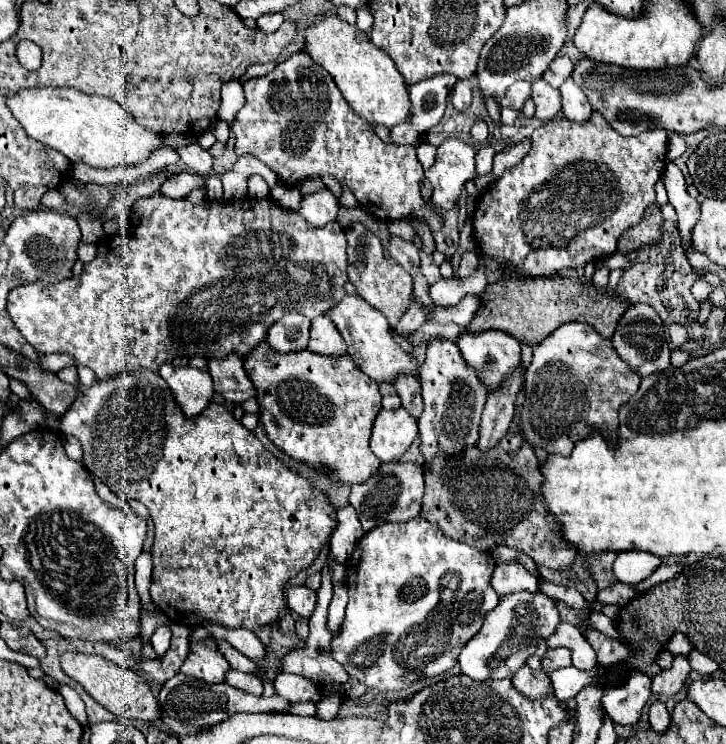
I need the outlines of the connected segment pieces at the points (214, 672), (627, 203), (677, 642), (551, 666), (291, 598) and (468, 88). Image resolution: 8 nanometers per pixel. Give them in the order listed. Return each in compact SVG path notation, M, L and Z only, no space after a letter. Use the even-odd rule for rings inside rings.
M190 637L188 645L190 645L190 653L182 665L182 673L192 675L196 679L202 679L206 683L224 681L224 675L226 675L230 665L224 659L224 655L220 653L214 639L196 641Z
M594 111L590 121L580 125L580 123L574 123L574 121L568 121L568 119L556 119L556 121L550 121L550 123L544 123L542 127L538 127L534 133L532 133L532 147L530 151L526 153L526 157L510 167L508 171L504 171L502 179L494 181L486 191L480 193L478 201L476 201L476 211L474 211L474 239L476 239L476 245L480 245L480 251L482 255L486 257L492 257L496 259L506 271L508 275L506 277L518 277L518 279L534 279L534 277L552 277L556 275L558 271L562 269L570 269L570 267L578 267L578 265L586 265L590 261L600 261L604 257L610 257L618 245L618 237L630 229L632 225L638 225L638 221L642 219L644 211L648 205L652 205L656 201L656 195L654 195L654 183L662 177L664 173L664 161L666 161L666 143L668 143L668 135L664 129L654 129L654 131L646 131L646 133L640 133L636 137L622 137L618 135L610 123L598 113Z
M674 635L672 641L666 645L666 649L672 655L688 655L692 651L692 643L690 639L686 639L686 635Z
M566 647L548 649L542 659L542 667L546 673L552 673L554 669L568 667L568 665L572 665L572 657L570 657L570 649L566 649Z
M305 585L288 587L288 607L296 615L310 618L316 605L316 593ZM298 593L298 595L296 595Z
M470 79L456 81L456 85L452 89L452 103L454 103L456 111L466 111L470 107L470 101L472 101L472 83L470 83Z

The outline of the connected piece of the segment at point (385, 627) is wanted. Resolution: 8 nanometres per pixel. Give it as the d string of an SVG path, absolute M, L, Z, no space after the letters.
M422 515L406 523L386 523L368 531L352 557L348 567L348 607L338 635L330 641L328 651L350 677L358 679L370 689L396 691L406 689L422 677L438 677L456 665L464 647L482 627L490 609L498 605L488 577L494 573L494 559L486 551L476 551L462 541L446 537L438 525Z

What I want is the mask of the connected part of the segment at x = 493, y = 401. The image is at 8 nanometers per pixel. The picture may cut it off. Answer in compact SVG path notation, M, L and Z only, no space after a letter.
M516 367L514 375L508 379L508 385L494 391L484 407L480 421L480 439L478 449L492 449L510 429L514 417L514 401L522 385L522 367Z

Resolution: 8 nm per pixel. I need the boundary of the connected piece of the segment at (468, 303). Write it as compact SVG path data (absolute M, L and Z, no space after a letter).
M466 295L458 305L454 307L436 307L434 309L434 321L436 323L458 323L462 329L470 325L474 315L480 309L480 295Z

